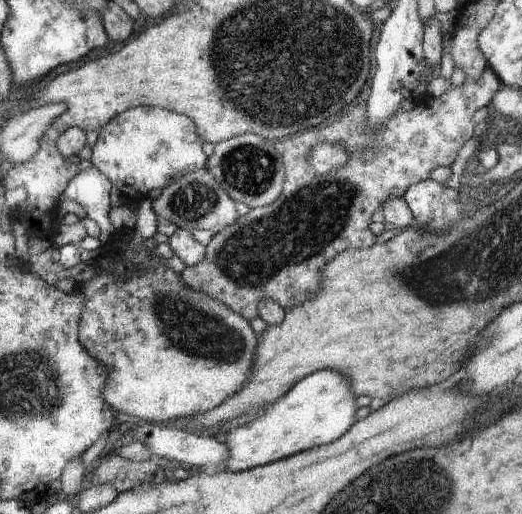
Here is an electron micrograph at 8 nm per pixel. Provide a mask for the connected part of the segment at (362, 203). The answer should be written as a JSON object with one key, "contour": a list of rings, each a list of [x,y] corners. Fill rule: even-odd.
{"contour":[[[490,66],[482,70],[481,76],[477,77],[477,80],[471,80],[468,76],[465,77],[463,85],[451,87],[446,93],[439,97],[432,95],[423,95],[416,101],[414,108],[411,111],[405,111],[403,109],[398,110],[383,126],[377,126],[377,129],[372,132],[369,129],[367,123],[367,103],[364,101],[357,107],[354,107],[350,113],[337,118],[334,123],[327,123],[327,126],[322,128],[316,126],[310,130],[304,130],[297,134],[292,134],[290,137],[285,137],[278,140],[275,148],[280,152],[285,167],[285,180],[283,183],[283,190],[281,191],[280,197],[273,203],[263,208],[252,208],[245,216],[238,216],[234,223],[222,231],[215,233],[212,236],[211,242],[205,247],[205,256],[202,258],[200,263],[195,266],[186,266],[183,271],[179,273],[180,281],[190,289],[195,289],[197,292],[213,297],[215,300],[221,301],[224,305],[227,305],[230,309],[234,310],[234,313],[241,315],[246,318],[246,321],[253,320],[259,317],[259,301],[269,300],[276,301],[278,305],[281,305],[284,311],[291,310],[296,306],[301,306],[303,302],[310,300],[320,289],[321,289],[321,278],[323,277],[322,270],[325,265],[332,261],[340,252],[344,250],[354,248],[361,250],[362,248],[370,247],[376,243],[376,238],[372,234],[370,229],[370,223],[372,222],[372,214],[376,209],[380,209],[384,202],[387,202],[391,198],[400,198],[403,193],[410,187],[410,185],[421,182],[422,180],[430,179],[430,173],[432,169],[439,165],[451,167],[456,161],[456,156],[462,146],[470,140],[474,135],[474,122],[472,122],[472,116],[480,107],[487,107],[492,97],[497,92],[500,84],[496,74],[490,69]],[[322,142],[328,142],[331,144],[343,144],[349,156],[347,157],[346,163],[341,165],[335,172],[328,175],[318,175],[309,165],[308,156],[312,151],[312,148],[321,144]],[[367,145],[376,146],[379,153],[371,162],[366,162],[363,159],[363,151],[367,148]]]}

